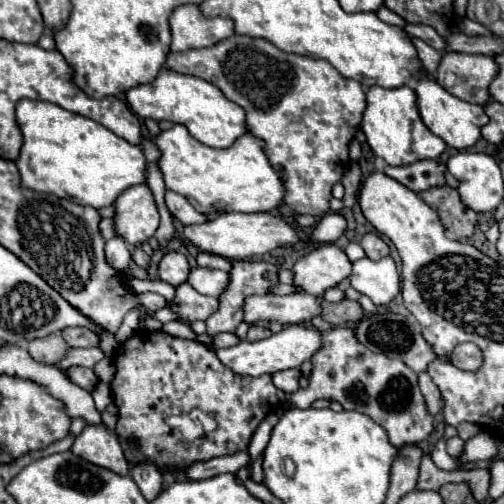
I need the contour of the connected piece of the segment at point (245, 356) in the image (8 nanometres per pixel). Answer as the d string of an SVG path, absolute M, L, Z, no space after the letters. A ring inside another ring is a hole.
M303 324L287 326L279 334L273 334L265 340L257 342L239 342L231 348L217 348L217 356L223 362L223 366L231 368L239 376L261 376L261 374L273 374L287 368L299 368L305 360L309 360L321 346L321 332Z

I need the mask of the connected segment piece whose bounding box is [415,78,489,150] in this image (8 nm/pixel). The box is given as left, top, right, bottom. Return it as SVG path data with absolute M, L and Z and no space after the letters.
M425 78L419 80L415 84L415 94L417 94L417 108L419 114L425 122L425 126L439 138L445 140L447 146L457 148L457 150L465 150L469 146L473 146L479 136L481 136L481 126L485 126L489 122L487 114L483 112L483 106L479 104L469 104L461 98L455 98L453 94L449 94L445 88L441 88L433 78Z

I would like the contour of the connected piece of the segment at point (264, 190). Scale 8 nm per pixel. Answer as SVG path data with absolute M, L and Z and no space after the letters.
M175 124L153 138L161 152L157 162L165 188L185 196L195 210L211 212L269 212L283 208L283 184L263 154L263 142L251 134L239 136L229 148L211 148L195 140L185 126Z

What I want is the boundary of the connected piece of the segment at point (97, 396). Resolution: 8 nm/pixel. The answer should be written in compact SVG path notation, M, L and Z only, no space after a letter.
M99 382L93 390L93 400L95 400L95 408L99 412L103 412L111 402L113 402L113 396L111 396L111 386L105 384L105 382Z

